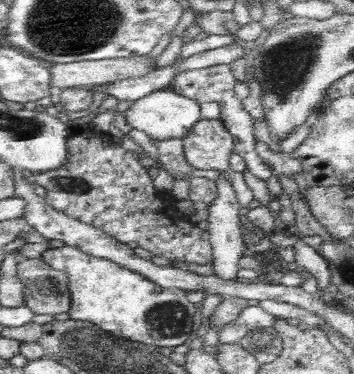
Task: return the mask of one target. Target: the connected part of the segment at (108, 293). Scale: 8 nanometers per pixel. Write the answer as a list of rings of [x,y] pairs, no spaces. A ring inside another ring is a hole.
[[[72,246],[51,247],[42,256],[48,265],[67,275],[71,295],[70,319],[91,321],[116,337],[158,349],[188,345],[194,336],[192,317],[196,313],[196,303],[186,298],[185,291],[160,287],[119,263]]]

